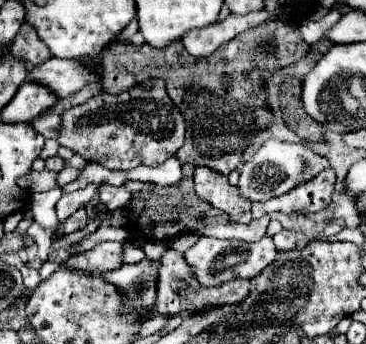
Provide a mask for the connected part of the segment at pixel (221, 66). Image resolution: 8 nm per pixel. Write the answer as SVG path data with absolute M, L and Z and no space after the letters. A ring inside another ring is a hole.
M274 20L234 36L206 58L190 56L180 44L168 44L168 48L158 50L150 44L134 46L114 40L108 48L104 48L104 52L100 52L104 64L102 86L110 94L120 94L130 86L144 82L144 74L146 78L162 78L172 102L186 118L186 142L176 152L180 164L206 166L228 176L242 160L242 152L252 138L272 122L272 114L266 108L264 80L278 66L288 66L308 52L310 46L302 40L296 24ZM266 40L276 44L276 50L270 56L264 54L264 48L260 48Z

